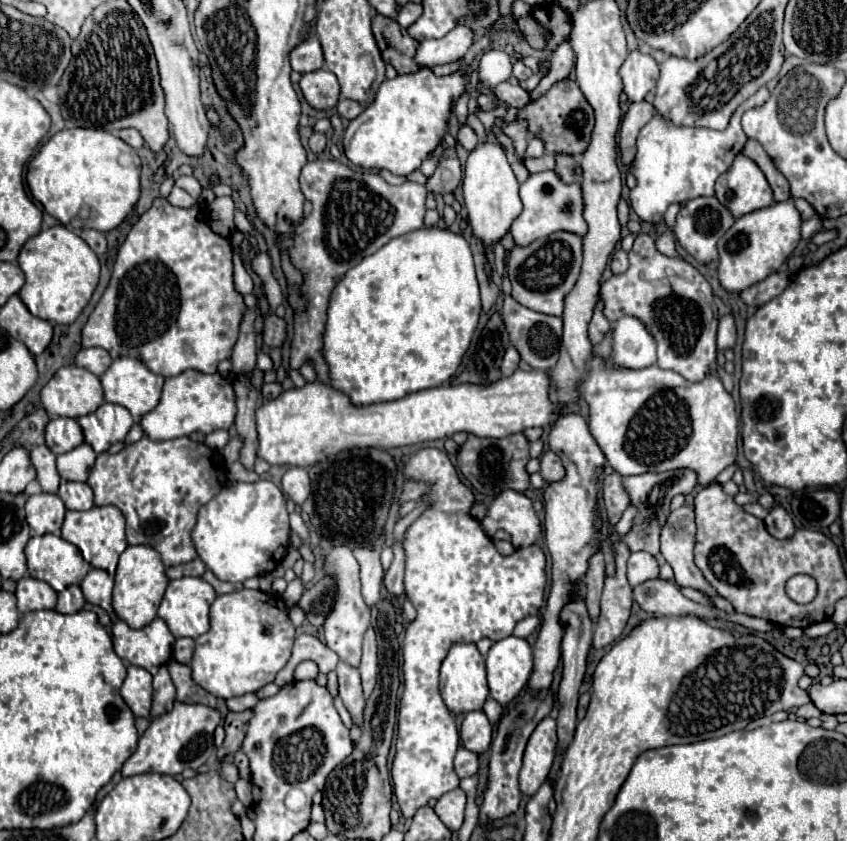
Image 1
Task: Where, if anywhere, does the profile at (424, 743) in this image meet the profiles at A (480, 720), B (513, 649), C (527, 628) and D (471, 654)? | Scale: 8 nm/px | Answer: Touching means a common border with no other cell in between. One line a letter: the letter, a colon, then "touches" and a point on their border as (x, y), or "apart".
A: touches (458, 733)
B: touches (503, 638)
C: touches (522, 619)
D: touches (439, 673)

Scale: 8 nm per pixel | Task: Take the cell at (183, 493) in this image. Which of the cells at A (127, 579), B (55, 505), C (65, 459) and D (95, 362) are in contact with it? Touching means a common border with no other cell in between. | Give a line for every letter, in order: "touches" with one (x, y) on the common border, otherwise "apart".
A: touches (152, 548)
B: apart
C: touches (91, 468)
D: apart

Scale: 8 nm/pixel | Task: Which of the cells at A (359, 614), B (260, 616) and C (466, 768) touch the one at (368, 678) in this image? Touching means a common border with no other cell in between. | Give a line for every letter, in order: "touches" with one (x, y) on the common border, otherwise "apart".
A: touches (362, 645)
B: apart
C: apart

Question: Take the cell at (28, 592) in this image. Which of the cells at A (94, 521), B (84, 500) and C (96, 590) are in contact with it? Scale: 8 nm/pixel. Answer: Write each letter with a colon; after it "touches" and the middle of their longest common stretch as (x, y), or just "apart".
A: apart
B: apart
C: apart

